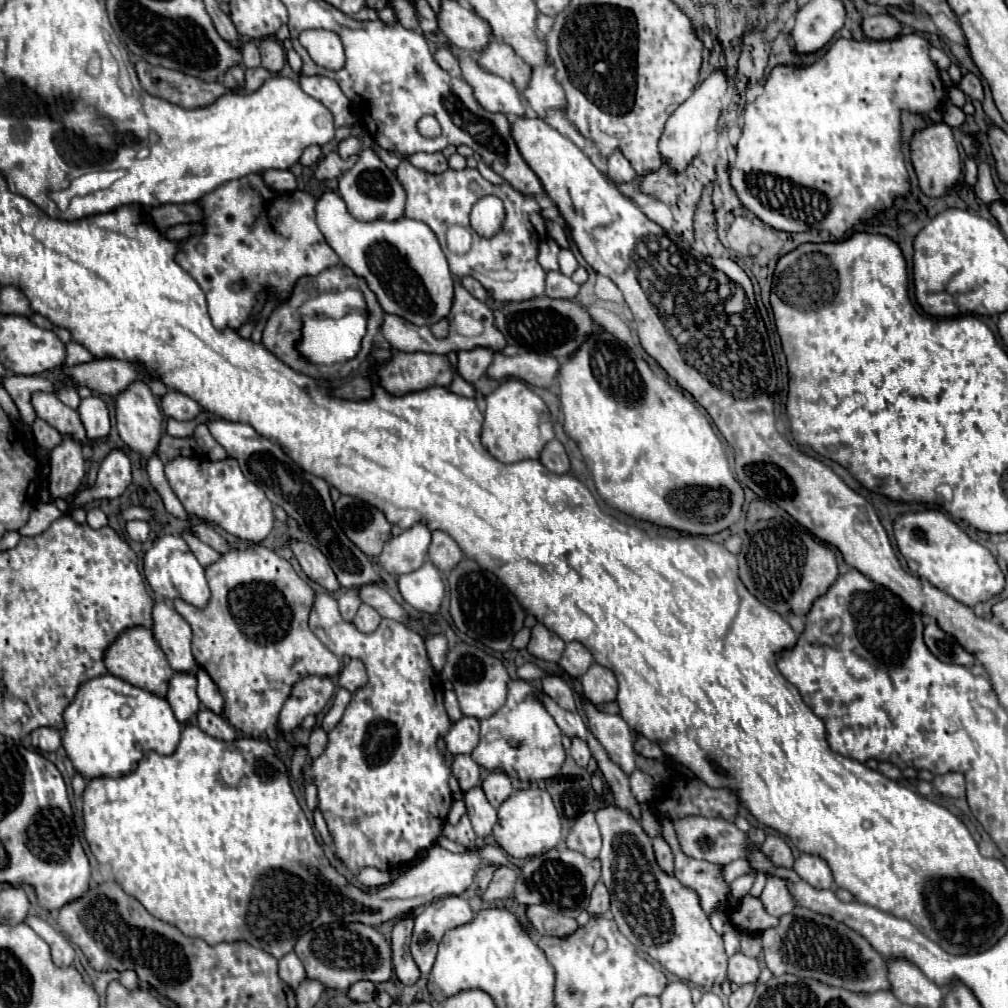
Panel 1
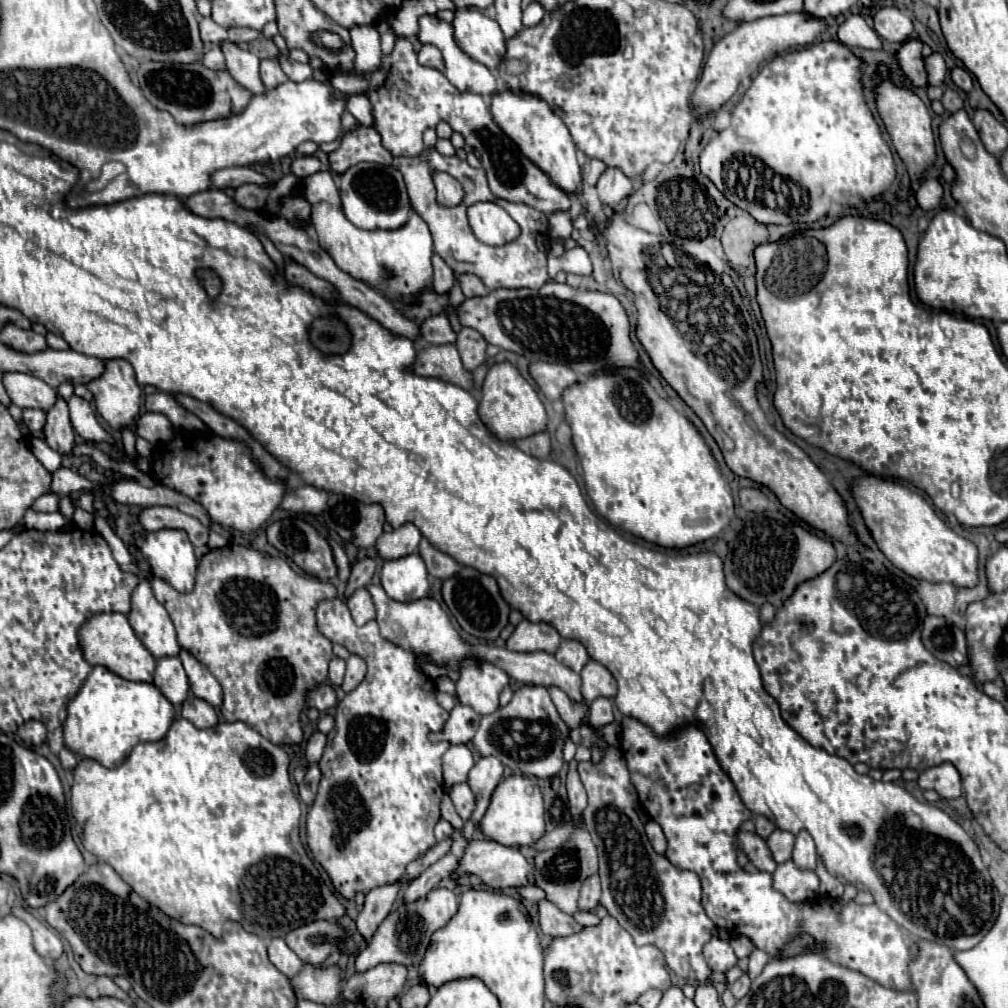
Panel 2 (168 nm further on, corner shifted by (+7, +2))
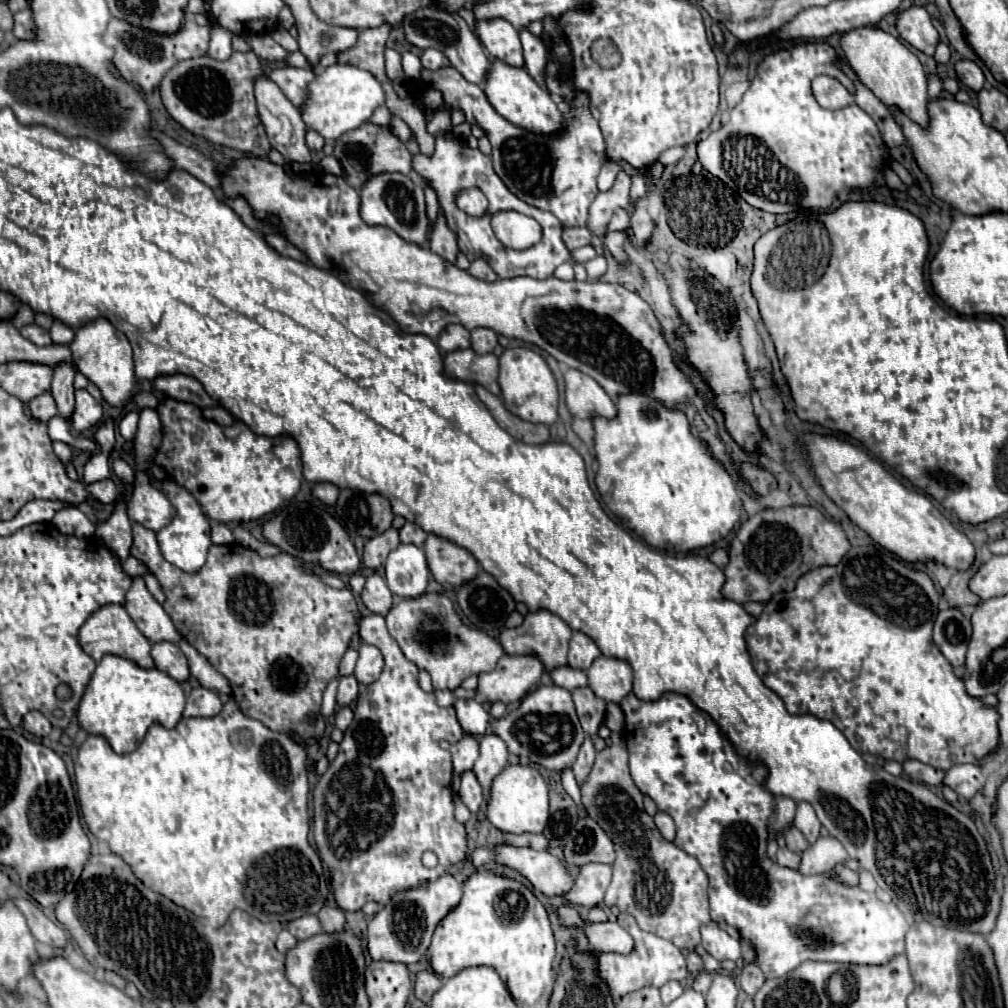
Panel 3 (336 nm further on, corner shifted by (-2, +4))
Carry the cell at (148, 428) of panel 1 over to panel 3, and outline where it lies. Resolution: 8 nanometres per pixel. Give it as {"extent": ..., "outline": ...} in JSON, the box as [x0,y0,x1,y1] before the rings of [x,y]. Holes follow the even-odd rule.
{"extent":[69,318,135,406],"outline":[[[97,318],[85,326],[75,330],[73,342],[69,342],[69,350],[75,360],[75,368],[85,374],[97,388],[101,390],[103,398],[111,406],[127,404],[135,394],[135,372],[133,372],[133,354],[129,340],[121,334],[109,320]]]}

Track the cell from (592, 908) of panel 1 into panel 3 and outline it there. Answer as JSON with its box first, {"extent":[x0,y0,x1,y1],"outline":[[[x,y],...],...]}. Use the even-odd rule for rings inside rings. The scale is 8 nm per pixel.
{"extent":[565,862,611,908],"outline":[[[589,862],[581,866],[577,874],[577,882],[565,898],[573,904],[581,904],[587,908],[599,906],[603,902],[605,890],[611,882],[611,866],[609,864],[599,864],[599,862]]]}

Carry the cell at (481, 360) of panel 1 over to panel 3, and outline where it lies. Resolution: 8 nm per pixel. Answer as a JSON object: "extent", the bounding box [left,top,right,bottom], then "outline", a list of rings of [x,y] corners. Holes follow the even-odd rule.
{"extent":[471,328,497,354],"outline":[[[475,328],[471,330],[471,348],[477,354],[487,354],[493,352],[493,348],[497,346],[497,334],[489,328]]]}

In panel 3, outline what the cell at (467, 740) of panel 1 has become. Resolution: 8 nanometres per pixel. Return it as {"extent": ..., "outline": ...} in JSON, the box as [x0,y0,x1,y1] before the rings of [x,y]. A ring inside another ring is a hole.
{"extent":[455,698,489,736],"outline":[[[459,698],[455,702],[455,710],[457,710],[459,724],[463,726],[463,730],[467,734],[481,736],[481,734],[487,732],[489,716],[487,716],[485,708],[477,700],[463,700],[463,698]]]}

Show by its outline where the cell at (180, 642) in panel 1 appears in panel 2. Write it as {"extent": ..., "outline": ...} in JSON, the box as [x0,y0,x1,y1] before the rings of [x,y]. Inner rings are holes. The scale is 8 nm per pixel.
{"extent":[128,580,180,658],"outline":[[[142,580],[132,594],[132,610],[128,614],[130,626],[154,658],[178,656],[180,644],[176,640],[174,624],[166,608],[154,598],[148,580]]]}

